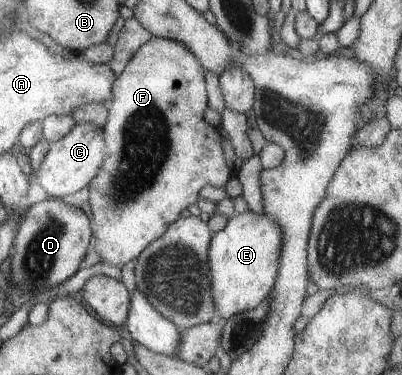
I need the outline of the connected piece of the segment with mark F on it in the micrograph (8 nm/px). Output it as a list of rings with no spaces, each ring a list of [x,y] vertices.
[[[152,36],[145,44],[142,44],[126,62],[122,73],[114,78],[111,85],[111,98],[106,104],[107,118],[102,127],[105,137],[102,165],[97,174],[87,183],[89,198],[88,203],[92,212],[92,232],[88,250],[94,250],[99,256],[99,261],[114,267],[122,267],[126,262],[134,259],[154,238],[160,237],[166,228],[178,217],[178,213],[188,205],[197,201],[196,195],[204,185],[224,188],[226,181],[233,177],[231,171],[224,162],[220,134],[215,127],[210,126],[202,118],[202,113],[207,106],[207,91],[205,88],[205,71],[198,63],[194,54],[179,41],[172,38]]]

